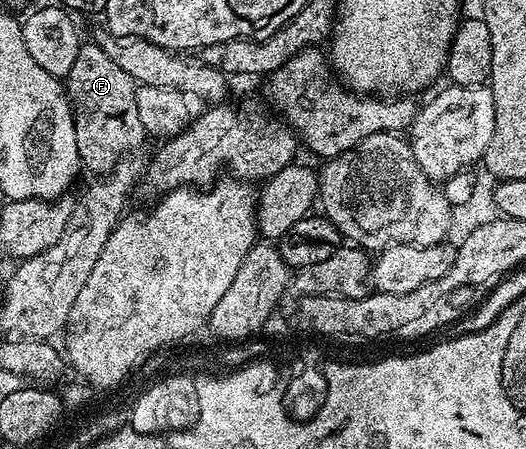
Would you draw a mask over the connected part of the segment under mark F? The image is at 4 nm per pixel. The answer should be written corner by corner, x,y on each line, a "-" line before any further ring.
93,41
83,42
76,53
76,61
72,61
72,69
66,74
64,90
70,101
70,112
74,114
76,129
76,149
83,168
94,173
105,173
115,167
125,155
137,151
143,146
142,139
147,138
144,125
140,125
140,113
136,113
136,93
138,87
132,76
111,60

